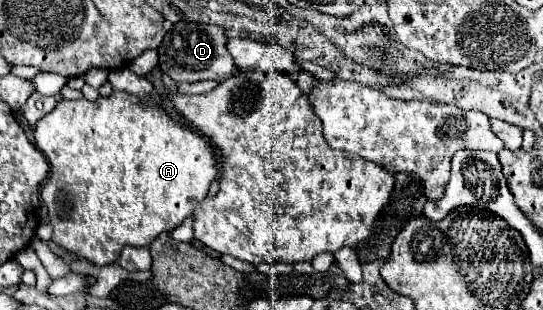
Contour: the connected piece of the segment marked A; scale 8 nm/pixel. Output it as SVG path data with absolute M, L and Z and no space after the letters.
M114 90L110 98L98 98L96 102L90 102L86 98L58 102L58 106L36 124L34 138L36 138L38 150L46 156L46 160L50 164L50 172L48 172L48 178L44 184L44 194L40 194L40 198L44 200L46 208L48 208L48 216L50 216L50 224L52 224L52 242L56 246L64 248L66 252L76 254L78 258L86 258L90 264L96 264L96 266L114 264L124 246L138 246L138 248L150 246L150 242L158 234L172 232L174 228L178 228L192 214L194 202L200 202L206 198L206 192L210 188L210 182L216 178L216 168L218 168L218 160L214 156L210 142L206 142L206 138L198 136L190 126L174 122L164 110L156 110L154 106L142 106L136 98L132 98L130 94L120 92L120 90Z

